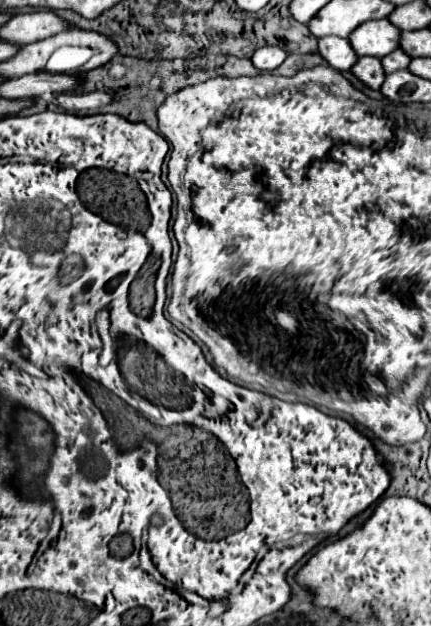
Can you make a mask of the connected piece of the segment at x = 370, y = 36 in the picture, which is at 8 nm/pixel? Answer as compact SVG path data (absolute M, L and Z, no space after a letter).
M375 19L359 25L355 33L351 33L351 41L355 49L363 55L385 57L387 53L399 49L401 45L401 29L393 25L389 19Z

